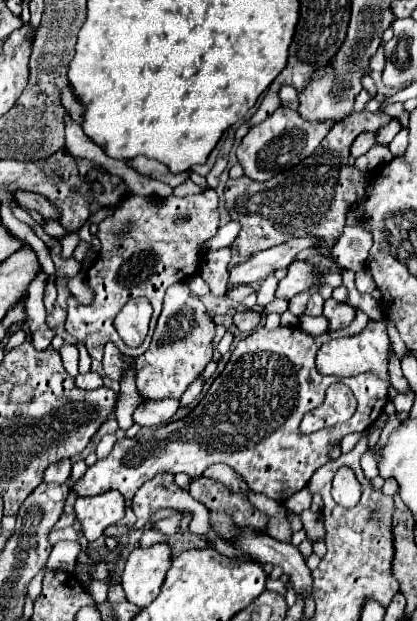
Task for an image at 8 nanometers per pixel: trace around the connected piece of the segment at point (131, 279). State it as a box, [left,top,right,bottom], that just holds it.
[65,190,219,360]

